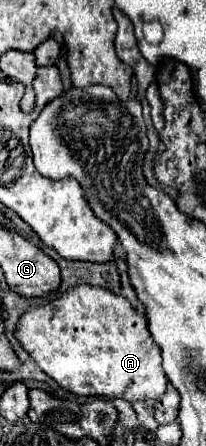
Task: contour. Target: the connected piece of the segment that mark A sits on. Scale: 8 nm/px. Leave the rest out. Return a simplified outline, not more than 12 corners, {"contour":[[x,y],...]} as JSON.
{"contour":[[81,284],[21,316],[21,346],[67,392],[157,400],[145,316]]}

